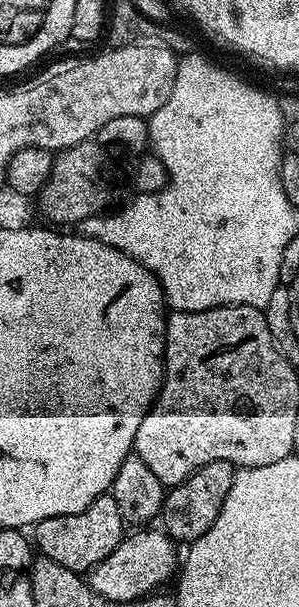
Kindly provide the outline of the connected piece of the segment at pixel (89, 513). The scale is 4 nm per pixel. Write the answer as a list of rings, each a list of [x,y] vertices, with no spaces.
[[[108,493],[97,497],[97,501],[81,509],[81,513],[58,515],[36,523],[33,534],[34,546],[42,558],[57,561],[57,565],[65,565],[65,569],[70,571],[90,573],[98,563],[105,561],[105,557],[109,557],[109,553],[113,553],[113,549],[117,549],[117,545],[125,538],[125,524],[121,509],[117,509],[117,501],[113,501],[113,497]]]

